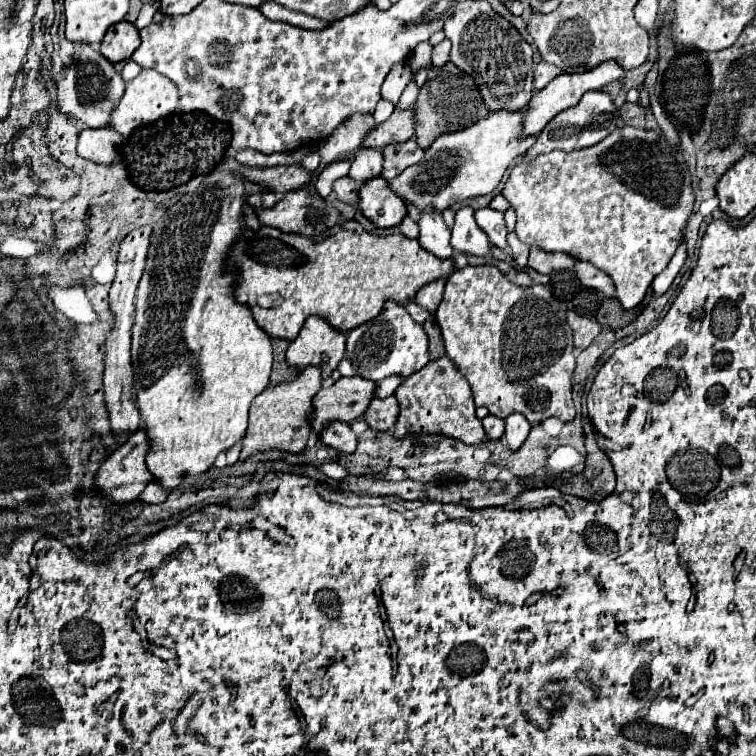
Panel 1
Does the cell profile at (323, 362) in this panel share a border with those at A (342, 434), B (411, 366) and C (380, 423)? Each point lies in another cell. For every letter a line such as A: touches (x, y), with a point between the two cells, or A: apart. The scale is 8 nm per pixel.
A: apart
B: touches (345, 345)
C: apart

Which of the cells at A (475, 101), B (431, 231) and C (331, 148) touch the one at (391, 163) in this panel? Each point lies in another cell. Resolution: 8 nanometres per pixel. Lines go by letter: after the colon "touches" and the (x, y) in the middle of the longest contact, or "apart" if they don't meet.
A: touches (418, 144)
B: apart
C: apart

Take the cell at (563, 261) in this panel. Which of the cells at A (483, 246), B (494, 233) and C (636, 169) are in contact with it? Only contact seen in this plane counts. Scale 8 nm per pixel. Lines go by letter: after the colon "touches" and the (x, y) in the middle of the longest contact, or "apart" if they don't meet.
A: apart
B: apart
C: touches (554, 251)

